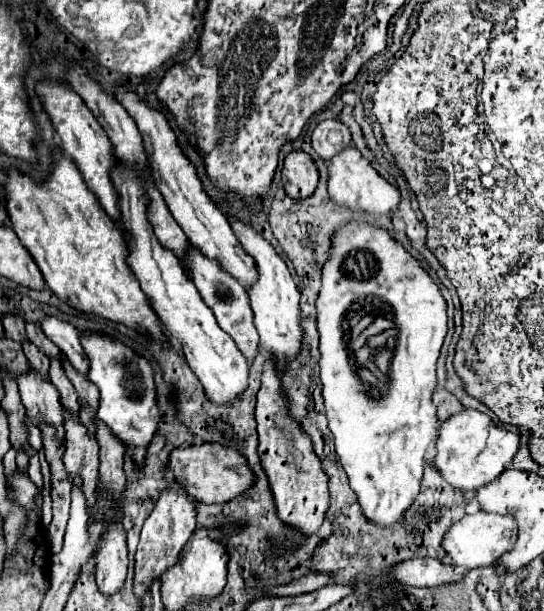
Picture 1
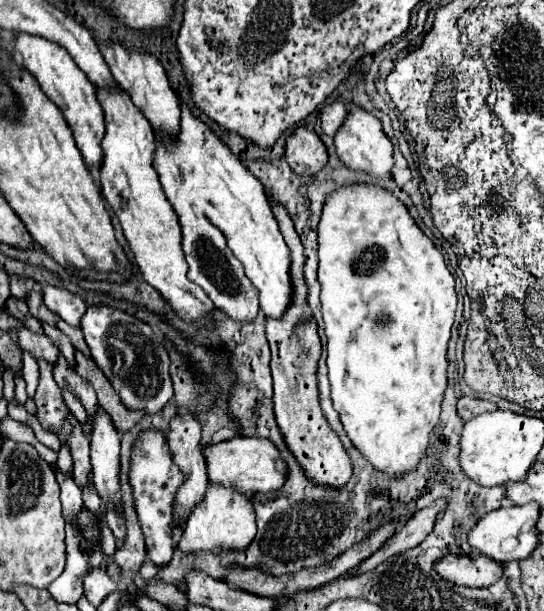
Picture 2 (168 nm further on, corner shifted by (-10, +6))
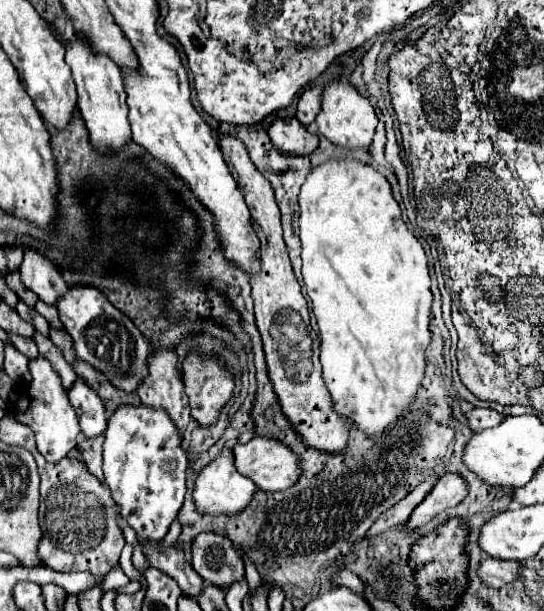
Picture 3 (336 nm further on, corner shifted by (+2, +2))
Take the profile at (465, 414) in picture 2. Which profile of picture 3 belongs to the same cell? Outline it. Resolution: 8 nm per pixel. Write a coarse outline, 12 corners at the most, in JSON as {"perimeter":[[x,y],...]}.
{"perimeter":[[472,408],[468,426],[478,432],[492,428],[504,418],[492,408]]}

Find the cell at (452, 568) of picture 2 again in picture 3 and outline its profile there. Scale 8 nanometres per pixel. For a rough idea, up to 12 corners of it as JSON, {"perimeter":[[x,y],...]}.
{"perimeter":[[482,558],[478,576],[490,588],[518,578],[520,562]]}

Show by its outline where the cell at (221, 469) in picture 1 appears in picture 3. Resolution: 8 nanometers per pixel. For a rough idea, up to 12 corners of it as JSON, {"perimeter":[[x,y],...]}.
{"perimeter":[[256,436],[232,448],[236,470],[264,492],[290,488],[296,454]]}

